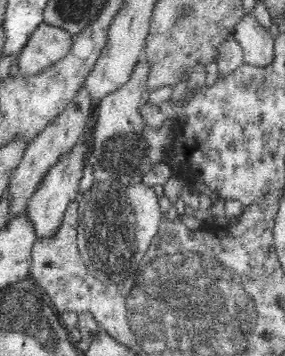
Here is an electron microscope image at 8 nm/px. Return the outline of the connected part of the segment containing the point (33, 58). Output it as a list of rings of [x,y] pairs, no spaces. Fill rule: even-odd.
[[[41,23],[29,35],[27,45],[18,53],[19,75],[37,75],[56,61],[64,58],[71,49],[72,35],[63,29]]]

